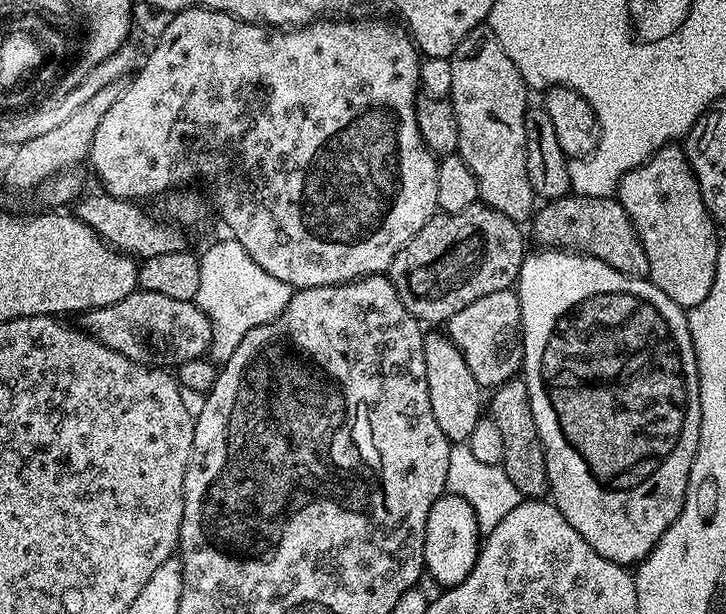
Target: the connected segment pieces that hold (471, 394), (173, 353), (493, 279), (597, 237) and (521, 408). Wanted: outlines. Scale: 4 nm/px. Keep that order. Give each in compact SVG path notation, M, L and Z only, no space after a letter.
M432 330L424 338L424 357L426 358L426 386L430 390L430 410L434 410L434 422L442 429L442 434L453 442L467 442L470 434L482 419L480 413L479 382L470 374L466 358L456 349L456 343L447 335Z
M143 290L126 294L126 298L122 298L122 302L91 308L88 312L83 313L82 320L84 320L82 321L84 331L90 333L104 346L110 346L112 350L118 350L126 358L149 366L178 366L186 360L198 359L209 351L212 342L211 320L195 302Z
M480 202L461 212L440 212L432 216L430 222L426 222L426 226L422 226L422 230L418 230L402 250L398 250L392 263L390 279L394 290L398 290L398 298L402 298L402 306L406 306L415 320L425 325L432 324L428 326L440 326L458 314L458 310L470 306L470 302L478 302L478 298L486 298L486 294L498 290L511 289L519 281L526 255L520 228L517 221Z
M569 194L559 196L557 200L550 200L541 203L535 209L534 215L530 221L532 232L536 235L537 245L543 246L548 250L567 250L569 252L578 252L585 256L593 256L606 266L610 266L614 271L620 272L623 276L633 278L644 278L648 275L648 263L646 262L646 250L642 250L642 242L622 207L619 199L609 198L607 196L578 196Z
M523 378L507 380L491 393L492 413L490 419L495 424L498 434L502 434L504 447L503 470L518 486L521 497L544 498L549 495L548 475L546 474L546 454L538 434L538 426L534 426L534 414L530 410L530 394Z

